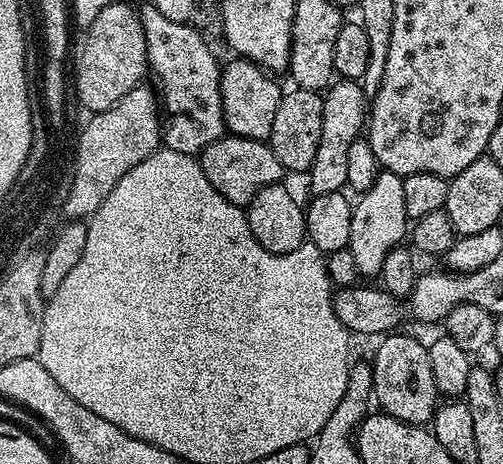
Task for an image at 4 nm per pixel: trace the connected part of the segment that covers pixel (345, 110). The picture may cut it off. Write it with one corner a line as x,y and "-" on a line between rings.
338,79
330,84
323,96
323,134
319,134
319,150
315,150
315,162
311,162
307,173
313,196
339,192
346,187
347,153
351,142
358,140
366,124
367,97
360,83

